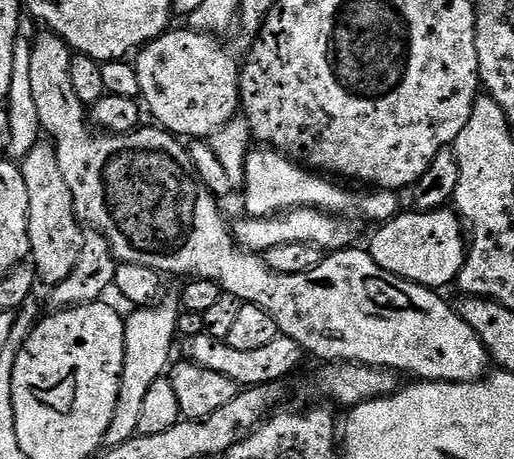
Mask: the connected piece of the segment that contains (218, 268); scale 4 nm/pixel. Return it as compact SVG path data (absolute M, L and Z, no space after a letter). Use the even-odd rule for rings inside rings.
M46 30L40 31L40 36L37 35L32 39L31 42L31 57L29 58L29 86L33 90L33 103L37 105L37 118L41 118L41 129L44 133L47 132L49 135L50 143L55 145L55 153L57 154L57 162L61 166L61 174L65 174L65 183L69 185L69 190L73 190L73 198L75 199L75 213L77 214L77 218L81 221L88 229L95 229L101 235L104 236L108 240L108 244L111 247L111 252L114 254L116 261L119 264L132 264L133 266L145 266L146 268L152 268L153 270L157 270L161 274L166 274L168 277L171 276L183 276L182 278L198 278L200 280L212 280L213 282L217 282L220 288L223 291L228 292L229 294L233 294L237 297L238 300L242 300L245 304L256 304L257 306L261 306L261 310L265 310L274 320L277 322L277 326L279 327L280 333L282 335L288 336L289 338L293 338L293 342L297 342L299 345L303 347L304 353L310 354L311 352L313 355L316 356L317 359L323 360L322 362L342 362L345 364L364 364L365 366L373 366L374 368L389 368L393 372L397 372L400 374L406 374L408 372L409 375L415 376L411 378L418 378L420 381L423 382L438 382L440 384L464 384L465 382L473 382L474 380L481 380L484 379L488 375L489 367L487 368L487 364L489 365L489 357L487 351L485 350L485 346L481 342L481 338L477 338L477 334L473 331L473 326L469 326L469 322L465 322L465 318L461 318L459 316L458 311L454 307L451 308L449 305L446 304L445 301L442 300L440 293L433 288L426 288L425 286L421 286L420 284L414 284L413 282L409 282L408 280L402 280L401 278L397 278L393 274L389 274L385 270L381 270L381 266L377 266L377 262L373 262L373 258L371 257L370 251L364 250L363 252L359 249L359 246L352 246L350 248L343 249L342 252L332 252L330 254L324 255L323 261L318 264L316 268L312 268L310 272L302 272L301 274L281 274L280 272L273 271L262 258L262 255L256 254L254 252L248 252L246 248L240 246L236 239L235 233L233 231L232 225L229 223L227 224L227 220L223 217L223 212L219 209L220 201L217 199L215 195L205 186L205 182L201 182L201 178L197 174L197 166L193 166L193 158L191 157L188 145L184 143L180 137L173 136L169 132L164 132L162 128L158 126L150 126L151 128L146 128L146 126L140 126L135 129L133 132L105 132L102 130L96 130L93 127L92 121L89 119L89 112L88 109L84 106L81 102L81 98L77 98L77 93L73 90L73 82L69 79L69 66L71 65L71 58L73 55L73 49L69 47L69 45L61 39L60 36L55 35L54 32L49 32Z

